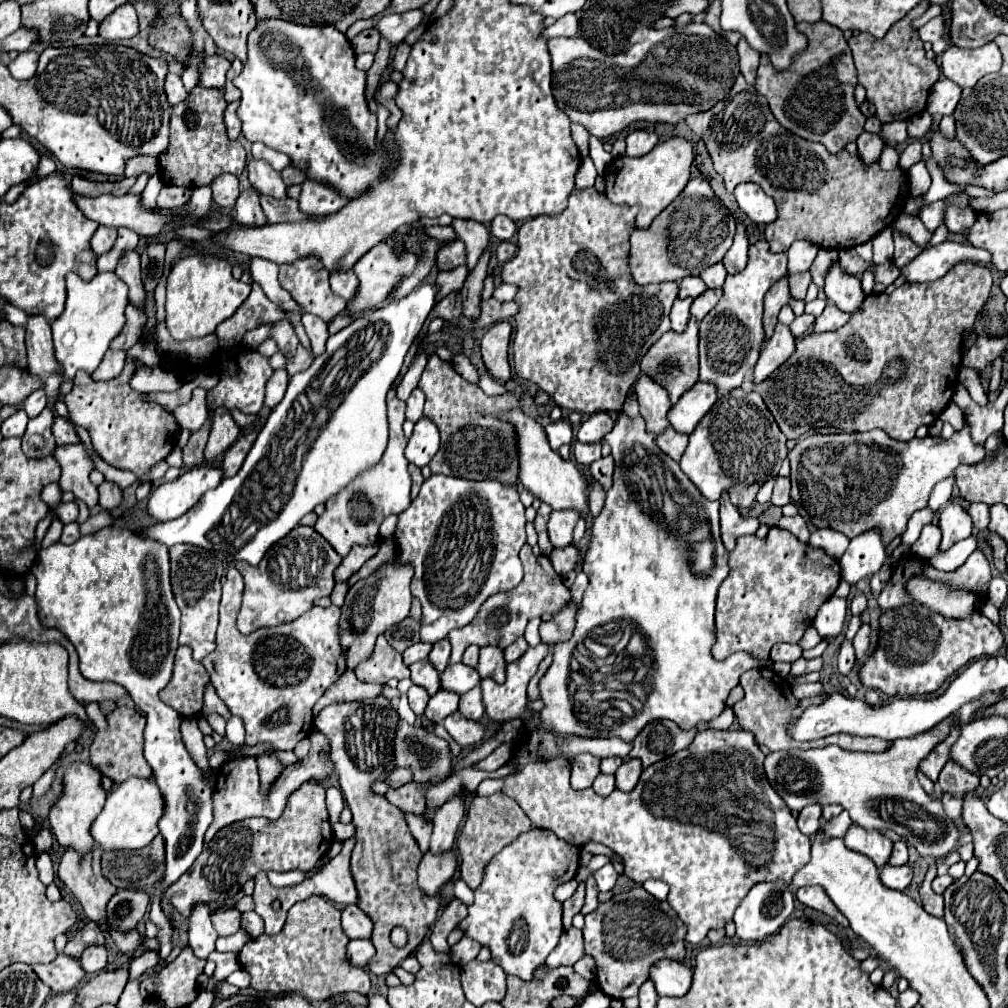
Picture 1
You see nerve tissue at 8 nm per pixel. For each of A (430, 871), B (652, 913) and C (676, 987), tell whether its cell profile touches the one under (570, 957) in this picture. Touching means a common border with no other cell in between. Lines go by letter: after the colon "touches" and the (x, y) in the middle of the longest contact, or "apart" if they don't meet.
A: apart
B: touches (583, 942)
C: apart

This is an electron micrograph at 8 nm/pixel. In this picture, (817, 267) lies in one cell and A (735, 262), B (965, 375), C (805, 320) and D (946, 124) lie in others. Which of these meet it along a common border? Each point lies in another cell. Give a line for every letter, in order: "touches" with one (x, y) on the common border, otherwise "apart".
A: apart
B: apart
C: apart
D: apart

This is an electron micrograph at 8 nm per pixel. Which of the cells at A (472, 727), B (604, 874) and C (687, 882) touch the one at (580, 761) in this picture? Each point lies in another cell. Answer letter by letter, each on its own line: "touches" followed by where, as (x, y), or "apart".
A: apart
B: apart
C: touches (570, 783)

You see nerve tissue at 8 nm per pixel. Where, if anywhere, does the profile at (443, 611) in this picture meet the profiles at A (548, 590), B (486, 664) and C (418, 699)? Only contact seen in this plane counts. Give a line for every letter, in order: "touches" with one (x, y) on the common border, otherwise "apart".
A: touches (496, 592)
B: apart
C: apart

